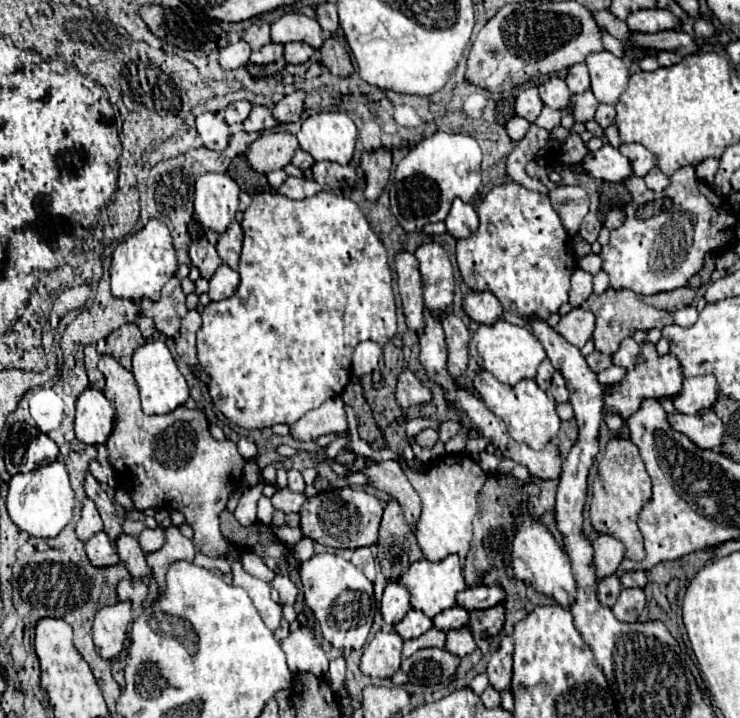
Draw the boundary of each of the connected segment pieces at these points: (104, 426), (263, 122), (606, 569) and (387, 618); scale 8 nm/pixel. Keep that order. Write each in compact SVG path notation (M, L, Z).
M87 387L77 399L77 413L75 413L75 435L79 441L89 445L105 443L113 431L115 423L115 407L105 395L95 389Z
M255 105L251 115L243 121L245 131L265 131L265 129L273 129L275 125L277 125L277 119L273 117L271 109L265 105Z
M599 535L593 541L593 549L595 549L597 579L613 575L621 565L621 561L625 559L625 545L611 535Z
M389 583L381 601L381 615L387 625L397 625L411 609L411 595L399 583Z

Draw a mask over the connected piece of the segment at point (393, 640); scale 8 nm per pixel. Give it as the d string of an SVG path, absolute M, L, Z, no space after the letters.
M393 629L379 631L361 657L361 673L379 679L393 677L393 673L401 665L401 649L403 649L401 635L397 635Z

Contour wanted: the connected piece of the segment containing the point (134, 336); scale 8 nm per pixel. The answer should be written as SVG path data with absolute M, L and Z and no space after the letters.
M127 323L127 325L121 325L117 331L113 331L107 337L105 355L117 359L125 369L131 369L131 355L143 343L145 343L145 339L141 337L137 325Z

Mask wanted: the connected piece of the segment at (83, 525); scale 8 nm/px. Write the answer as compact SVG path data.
M85 499L83 501L83 509L81 509L81 517L77 521L77 527L75 527L75 533L81 541L87 541L89 537L93 537L95 533L99 533L103 529L103 523L101 523L101 517L97 513L97 507L91 499Z

